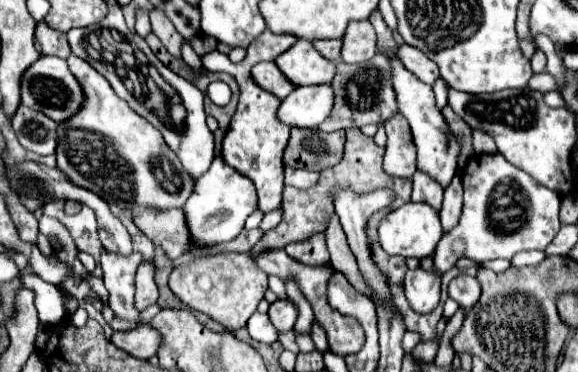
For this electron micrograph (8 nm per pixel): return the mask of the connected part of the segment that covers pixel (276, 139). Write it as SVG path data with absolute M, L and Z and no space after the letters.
M266 29L246 49L246 57L242 59L242 63L232 63L228 59L228 55L224 55L220 51L210 51L210 53L206 53L202 57L202 65L208 71L230 73L240 85L240 103L238 103L238 109L236 109L236 113L232 117L230 129L226 131L226 137L224 137L222 159L232 169L236 169L238 173L246 175L254 183L256 193L258 193L258 209L262 213L270 213L272 209L278 209L282 205L282 187L284 187L282 153L284 153L284 147L288 143L290 127L276 119L276 113L278 113L278 107L280 107L280 99L274 97L272 93L268 93L266 89L260 89L260 85L256 85L252 81L252 73L250 71L260 61L274 61L280 53L288 51L294 43L296 43L296 37L292 37L292 35L276 35L270 29Z

